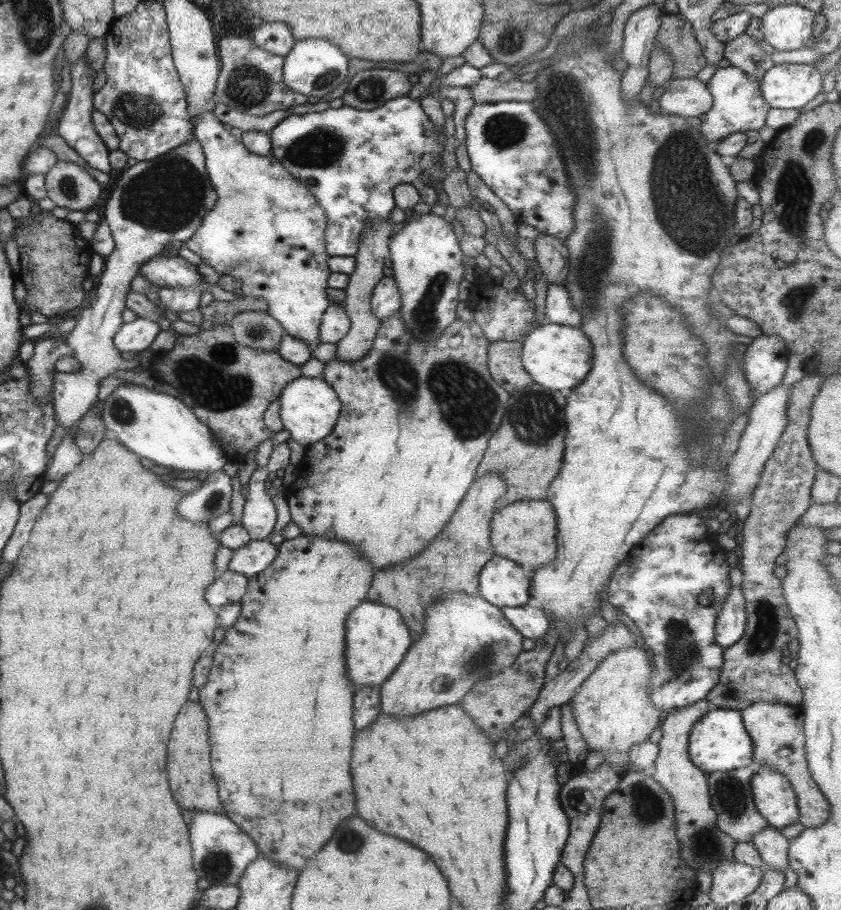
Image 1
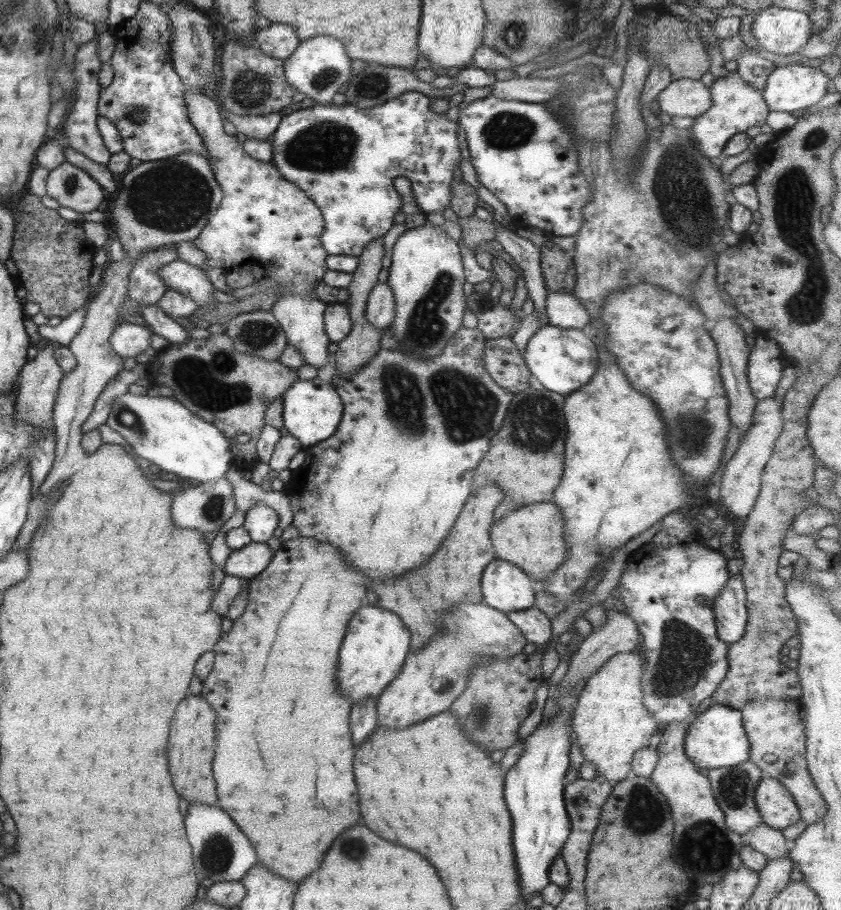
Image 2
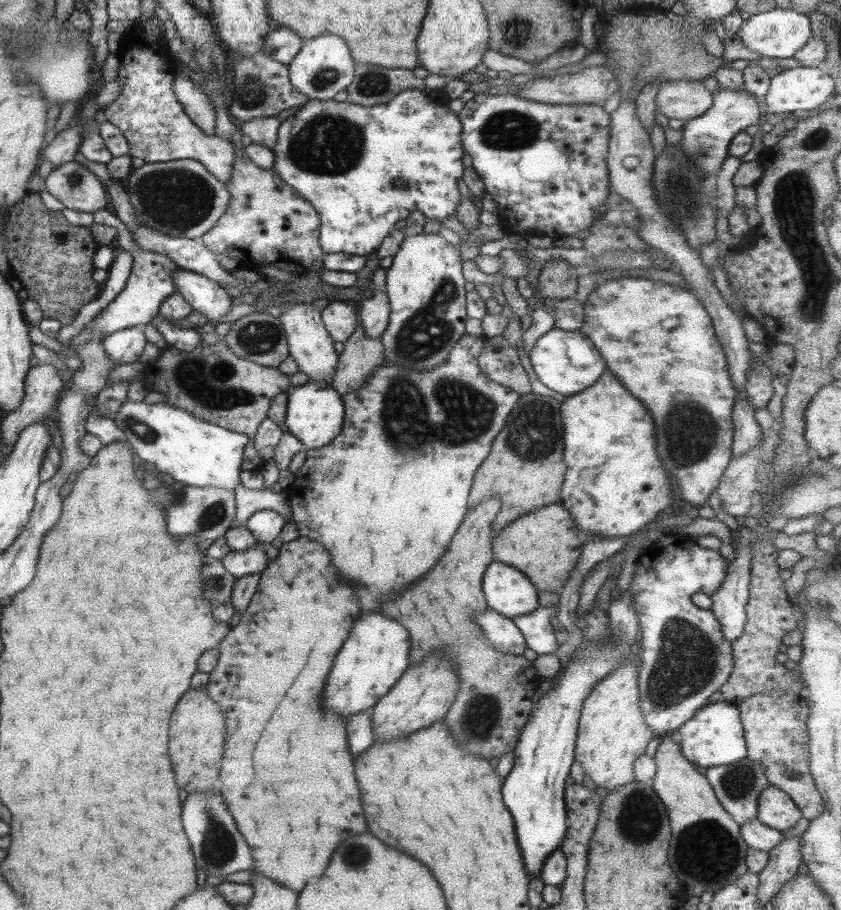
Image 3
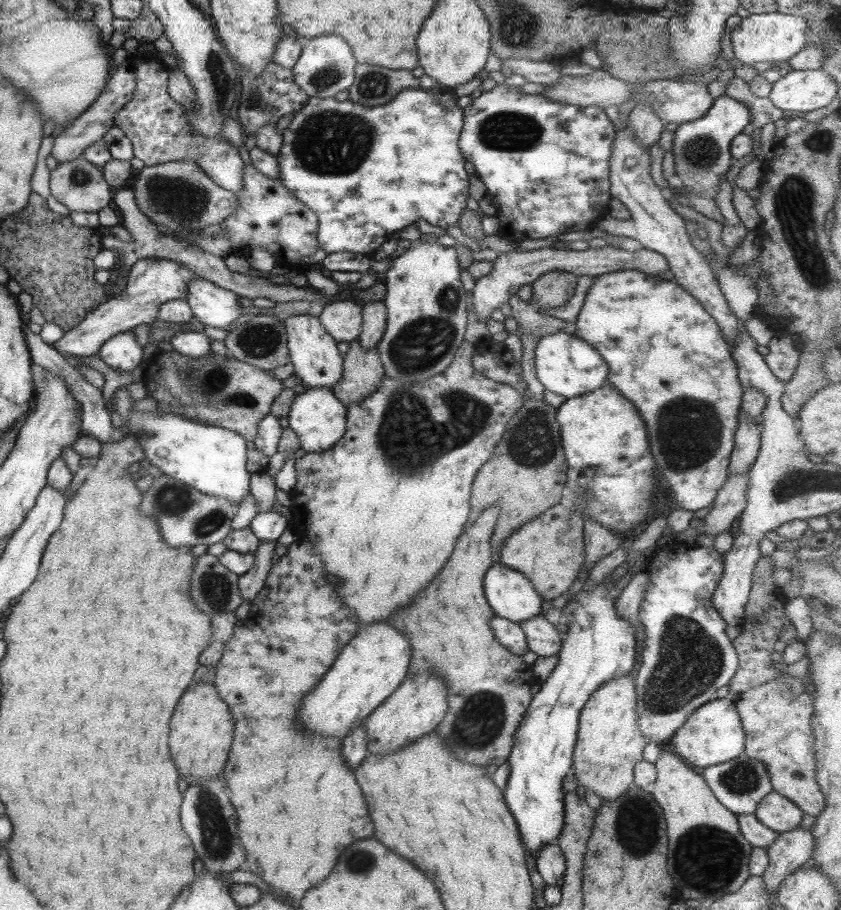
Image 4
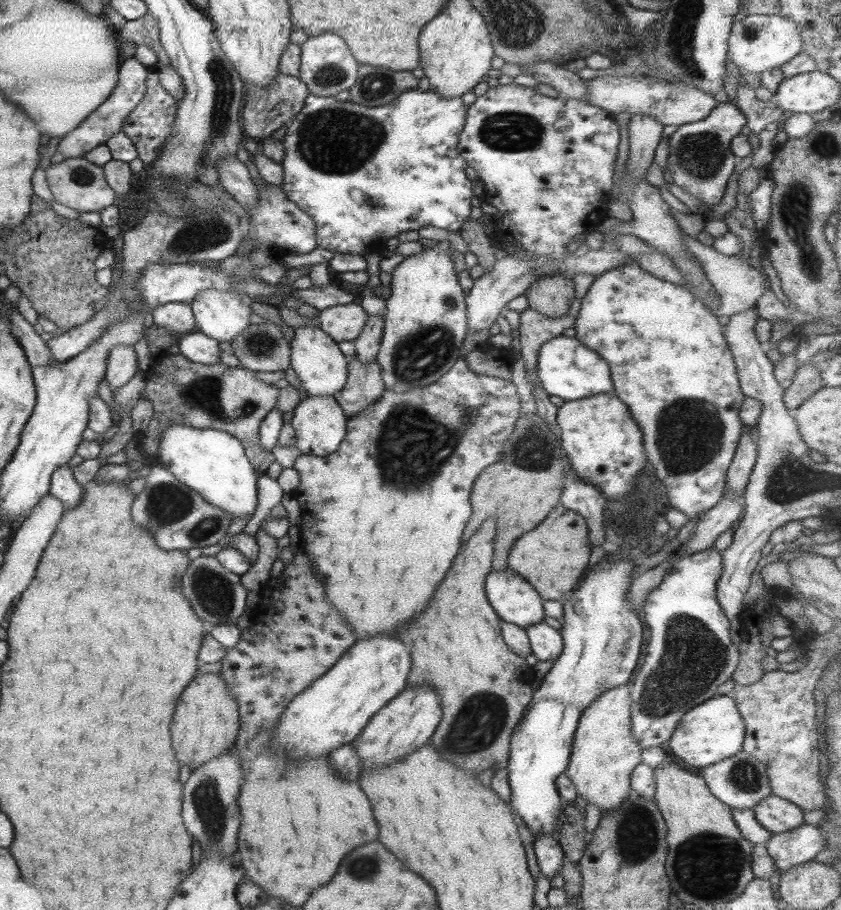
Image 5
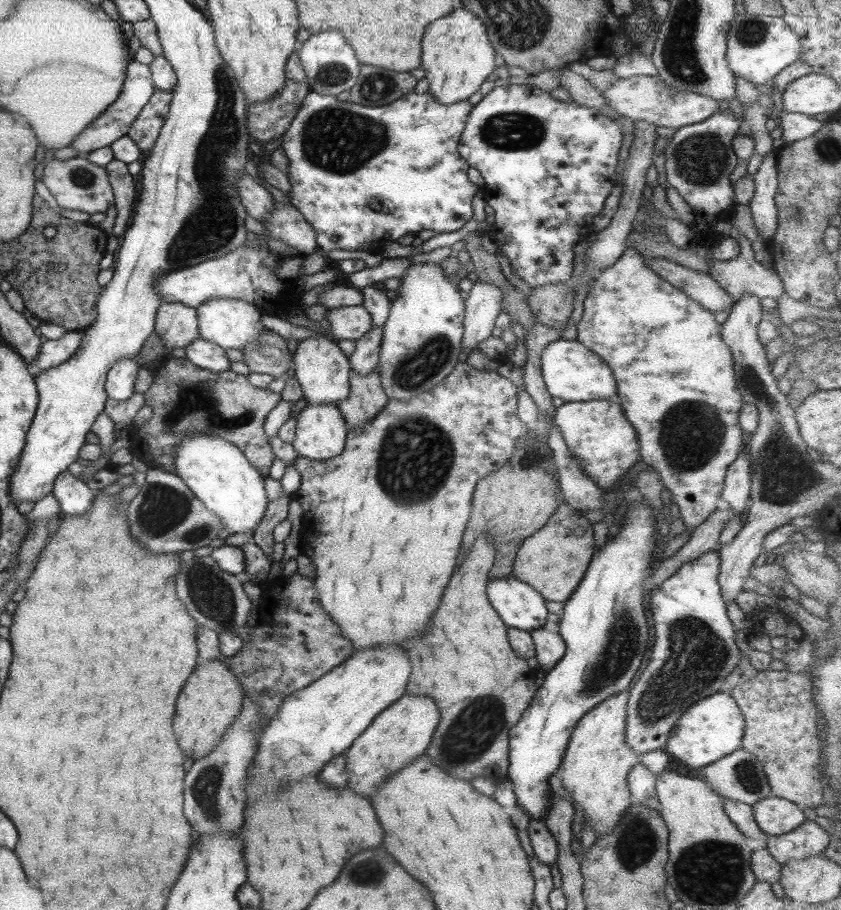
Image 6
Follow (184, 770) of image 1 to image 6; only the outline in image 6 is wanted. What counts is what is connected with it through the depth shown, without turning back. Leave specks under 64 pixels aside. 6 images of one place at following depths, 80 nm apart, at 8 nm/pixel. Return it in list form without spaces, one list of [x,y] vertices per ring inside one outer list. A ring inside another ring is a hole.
[[[224,659],[198,661],[177,696],[175,716],[173,716],[173,732],[175,732],[177,746],[181,744],[183,756],[195,760],[207,755],[212,746],[219,743],[224,730],[231,726],[240,713],[243,701],[240,684],[236,681],[234,674],[227,670]]]

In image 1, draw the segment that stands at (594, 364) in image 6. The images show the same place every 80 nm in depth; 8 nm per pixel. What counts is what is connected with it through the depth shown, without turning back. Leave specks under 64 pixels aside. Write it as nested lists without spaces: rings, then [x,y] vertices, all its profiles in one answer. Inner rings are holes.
[[[543,322],[529,331],[521,341],[520,359],[525,372],[533,378],[533,383],[545,388],[568,393],[572,386],[586,377],[591,366],[591,343],[578,327]]]

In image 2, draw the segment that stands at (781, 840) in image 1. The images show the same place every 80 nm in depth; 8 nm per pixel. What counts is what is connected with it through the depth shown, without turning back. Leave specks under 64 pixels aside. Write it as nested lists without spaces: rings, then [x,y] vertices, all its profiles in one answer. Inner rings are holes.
[[[763,823],[746,832],[743,839],[745,844],[763,854],[767,860],[781,858],[791,847],[790,841],[781,835],[780,830],[769,828]]]

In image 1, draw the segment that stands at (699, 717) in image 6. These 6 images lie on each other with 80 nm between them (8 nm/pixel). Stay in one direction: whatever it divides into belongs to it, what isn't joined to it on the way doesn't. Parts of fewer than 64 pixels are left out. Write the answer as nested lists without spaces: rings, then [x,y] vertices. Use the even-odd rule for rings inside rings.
[[[713,708],[691,727],[688,736],[688,757],[691,764],[700,771],[727,772],[752,766],[754,765],[752,755],[753,743],[743,726],[740,711]]]

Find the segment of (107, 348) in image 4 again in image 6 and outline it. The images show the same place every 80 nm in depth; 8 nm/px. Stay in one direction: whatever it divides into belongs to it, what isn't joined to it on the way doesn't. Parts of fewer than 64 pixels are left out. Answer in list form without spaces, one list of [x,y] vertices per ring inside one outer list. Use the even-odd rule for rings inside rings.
[[[117,359],[106,374],[104,391],[107,397],[113,400],[127,400],[133,392],[132,386],[139,369],[136,362],[131,359]]]

